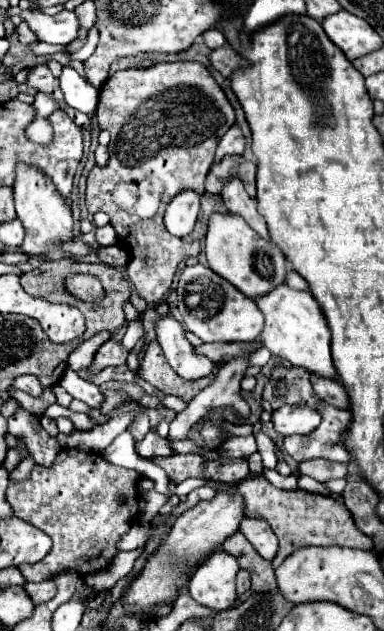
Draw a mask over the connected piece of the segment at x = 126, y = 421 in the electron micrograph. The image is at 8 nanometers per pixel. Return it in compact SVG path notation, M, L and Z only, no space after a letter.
M124 413L120 417L114 417L110 419L108 423L104 425L96 425L92 429L74 429L72 433L58 433L56 439L58 439L58 445L60 447L74 447L74 449L80 449L80 451L92 451L92 453L100 453L104 451L104 447L114 439L118 437L130 423L132 423L134 415L132 413Z

